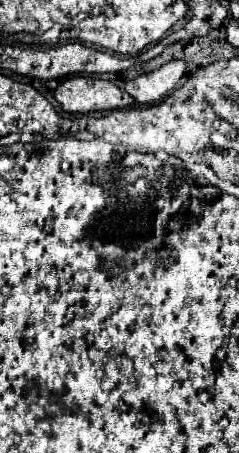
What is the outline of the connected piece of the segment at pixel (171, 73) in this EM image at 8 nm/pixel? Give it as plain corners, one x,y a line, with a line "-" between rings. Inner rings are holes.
170,61
158,71
152,71
128,81
126,91
138,103
154,103
162,99
166,93
170,93
178,85
178,81
184,77
184,73
186,73
184,61

